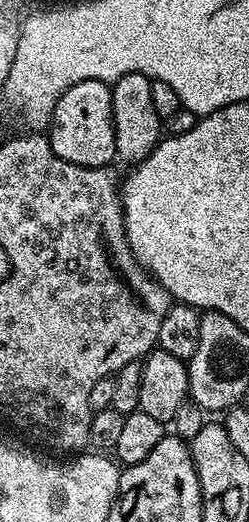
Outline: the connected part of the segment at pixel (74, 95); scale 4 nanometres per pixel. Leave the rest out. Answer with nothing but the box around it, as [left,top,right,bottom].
[48,79,118,167]

